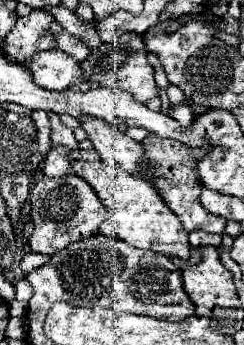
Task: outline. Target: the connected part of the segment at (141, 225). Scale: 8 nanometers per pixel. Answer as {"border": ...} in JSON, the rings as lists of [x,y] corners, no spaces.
{"border":[[[75,160],[73,170],[77,176],[81,176],[85,182],[91,184],[91,188],[97,192],[97,196],[105,202],[109,208],[107,220],[101,224],[101,232],[107,236],[113,236],[117,240],[123,240],[135,248],[149,248],[155,250],[157,254],[165,256],[175,256],[181,260],[187,260],[191,254],[189,246],[189,234],[183,230],[181,220],[157,198],[157,190],[149,186],[139,176],[133,176],[125,170],[113,170],[105,166],[105,162],[83,162]]]}

